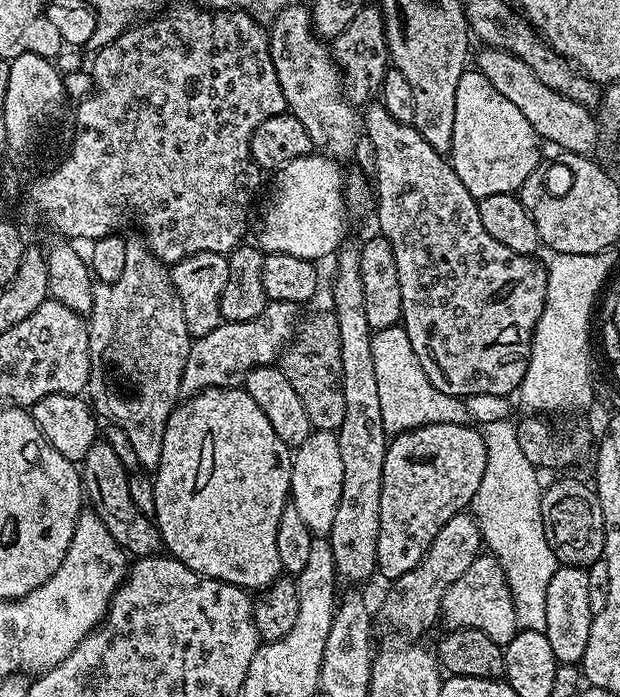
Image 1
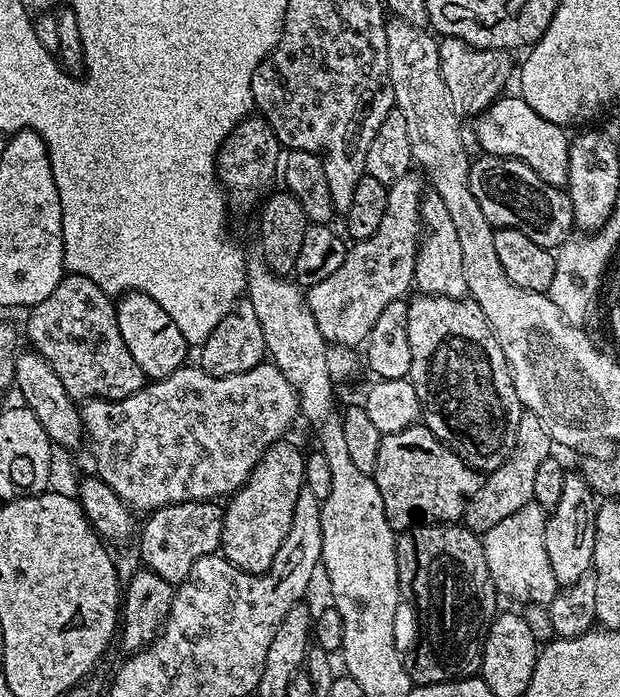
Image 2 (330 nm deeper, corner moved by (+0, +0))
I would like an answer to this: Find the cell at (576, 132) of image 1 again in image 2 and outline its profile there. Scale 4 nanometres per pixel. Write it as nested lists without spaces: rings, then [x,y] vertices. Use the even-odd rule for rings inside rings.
[[[453,36],[441,39],[439,46],[442,78],[446,82],[446,90],[450,90],[450,102],[454,102],[454,110],[464,118],[479,116],[505,91],[509,53],[494,48],[477,49]]]

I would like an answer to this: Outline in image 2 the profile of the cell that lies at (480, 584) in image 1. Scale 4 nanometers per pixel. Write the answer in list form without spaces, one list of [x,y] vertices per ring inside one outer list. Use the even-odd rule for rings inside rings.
[[[531,503],[514,510],[510,518],[502,518],[498,526],[490,526],[482,534],[486,566],[490,566],[490,578],[501,597],[509,596],[520,606],[542,604],[547,606],[556,597],[558,585],[554,570],[550,567],[550,557],[546,554],[546,509],[541,504]]]

